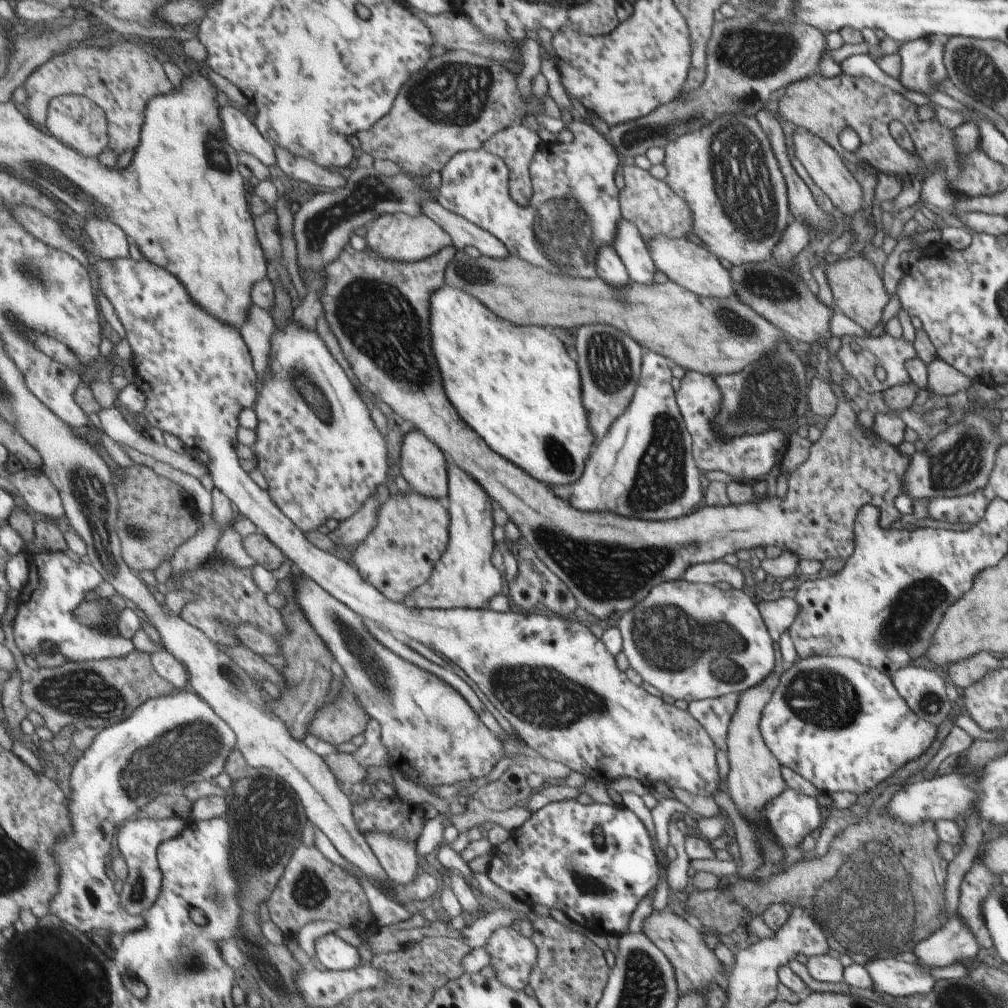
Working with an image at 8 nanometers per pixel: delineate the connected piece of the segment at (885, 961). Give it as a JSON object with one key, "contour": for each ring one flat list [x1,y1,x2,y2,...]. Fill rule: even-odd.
{"contour":[[913,952,899,953,895,959,876,957,865,963,873,990,892,996,926,994,933,990,936,980,917,962]]}

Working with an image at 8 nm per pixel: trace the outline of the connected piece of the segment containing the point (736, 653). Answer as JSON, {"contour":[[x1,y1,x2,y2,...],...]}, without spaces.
{"contour":[[676,579,657,584,644,600,622,614,618,622,623,651,632,668,640,674,644,684,659,694,686,702,713,699,730,693,741,694,757,687,774,670,772,636,758,610,751,591,721,590,708,583,692,583]]}

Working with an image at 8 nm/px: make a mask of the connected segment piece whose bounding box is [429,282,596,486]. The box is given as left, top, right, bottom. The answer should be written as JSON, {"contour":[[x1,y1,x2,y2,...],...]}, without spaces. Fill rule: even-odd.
{"contour":[[446,282,430,293,429,302,430,312,434,312,434,316,430,316,430,324,434,324,434,356,438,356,438,368,442,368,442,376,446,376,446,392,450,392,454,408,486,436,486,444,490,444,494,452,502,452,506,460,514,460,514,464,526,468,535,479,544,480,548,486,580,479,596,440,582,406,578,366,558,336,546,328,514,326,473,294]]}

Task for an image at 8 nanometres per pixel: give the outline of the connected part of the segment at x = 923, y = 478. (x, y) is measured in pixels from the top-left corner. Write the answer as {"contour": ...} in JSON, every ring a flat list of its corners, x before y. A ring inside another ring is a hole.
{"contour":[[967,410,964,421,950,427,930,440,924,446,924,450,916,451,909,460,909,467,905,470,905,494,914,502,928,502,934,497,955,497,974,492,976,489,986,486,988,477,994,466,996,451,1000,448,999,437,993,432,990,422,978,416,976,410]]}

